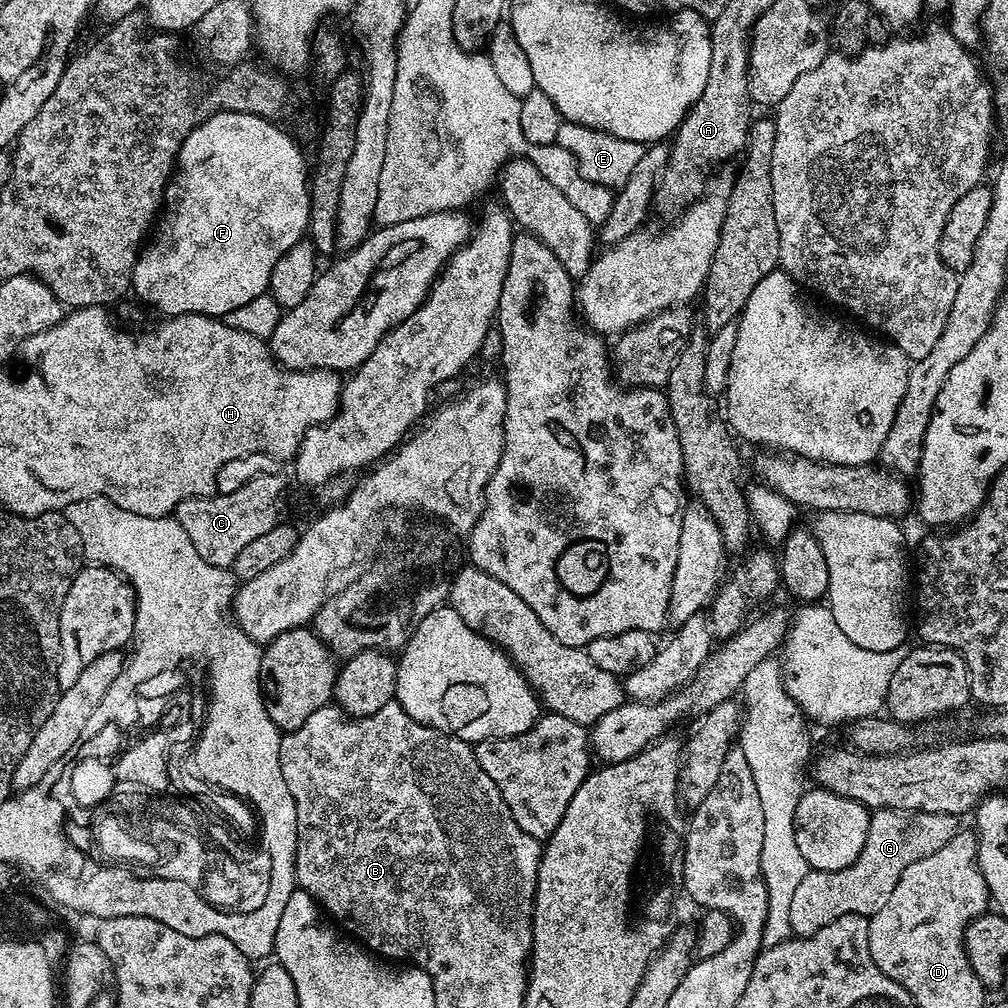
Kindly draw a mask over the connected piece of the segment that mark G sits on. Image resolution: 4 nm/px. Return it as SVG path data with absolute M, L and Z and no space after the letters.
M878 808L871 813L869 822L869 833L866 834L865 846L857 860L845 869L837 872L817 872L810 870L798 885L798 890L794 892L794 898L790 903L790 924L792 931L797 937L812 936L822 926L830 926L838 918L846 914L858 914L871 918L875 912L882 910L886 902L890 899L890 894L894 894L894 886L898 886L898 878L902 878L902 870L906 866L918 862L918 858L926 858L934 854L934 850L942 850L946 842L950 842L958 831L957 817L946 814L930 814L929 812L906 813L899 812L893 808Z

